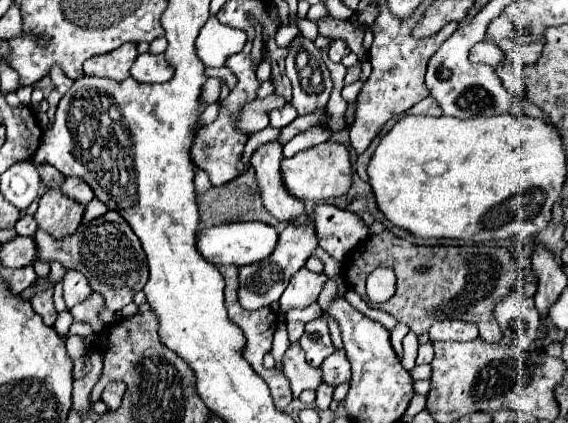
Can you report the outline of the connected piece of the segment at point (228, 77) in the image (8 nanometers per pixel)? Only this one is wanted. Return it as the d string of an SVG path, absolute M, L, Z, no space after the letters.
M225 66L220 68L205 68L205 74L211 78L211 76L215 76L215 78L219 77L221 79L226 80L227 85L230 90L232 90L237 82L235 75Z

